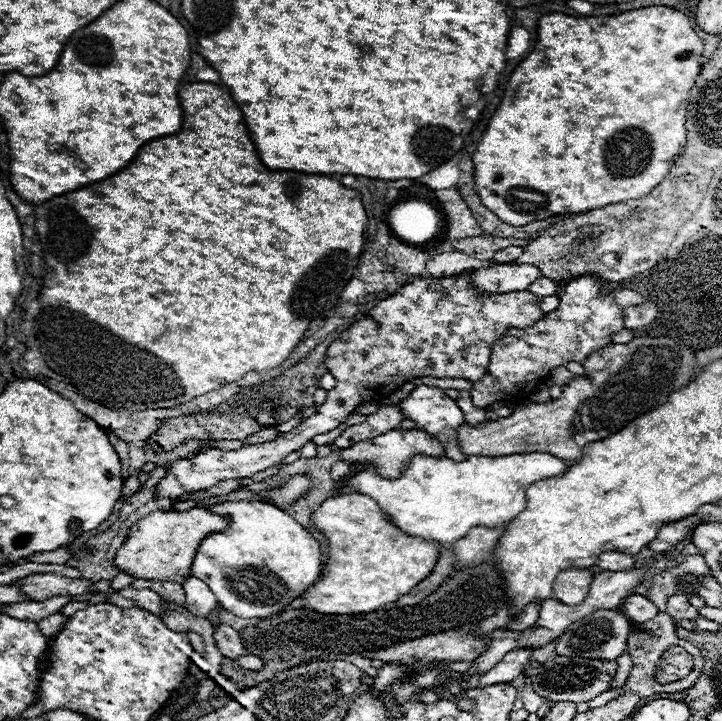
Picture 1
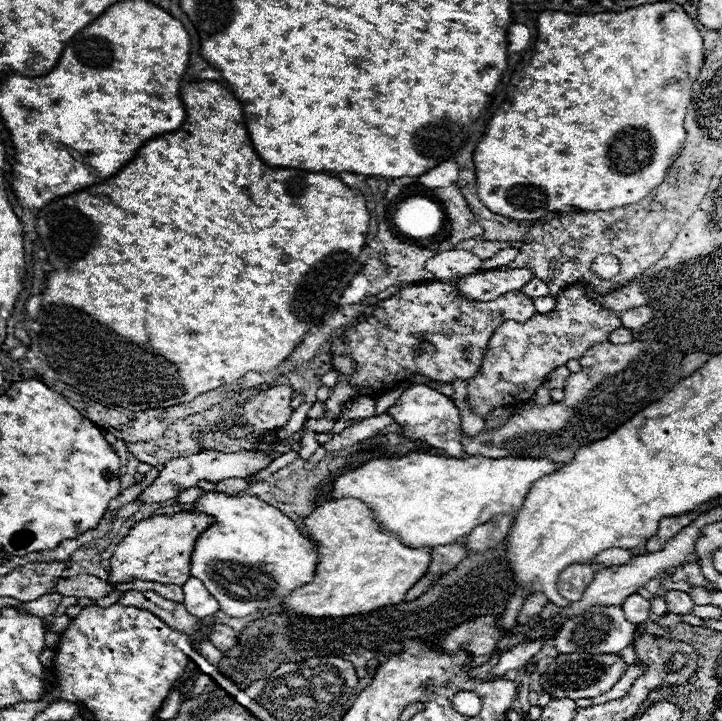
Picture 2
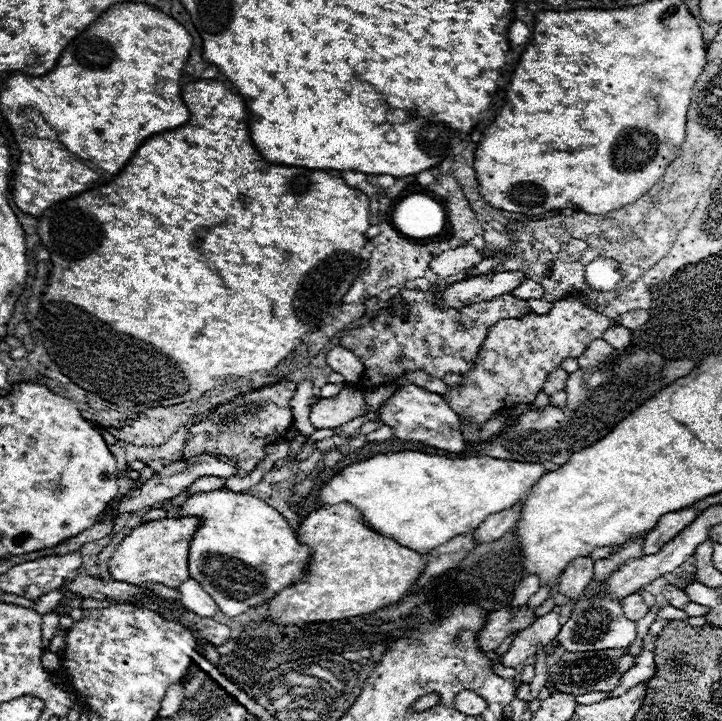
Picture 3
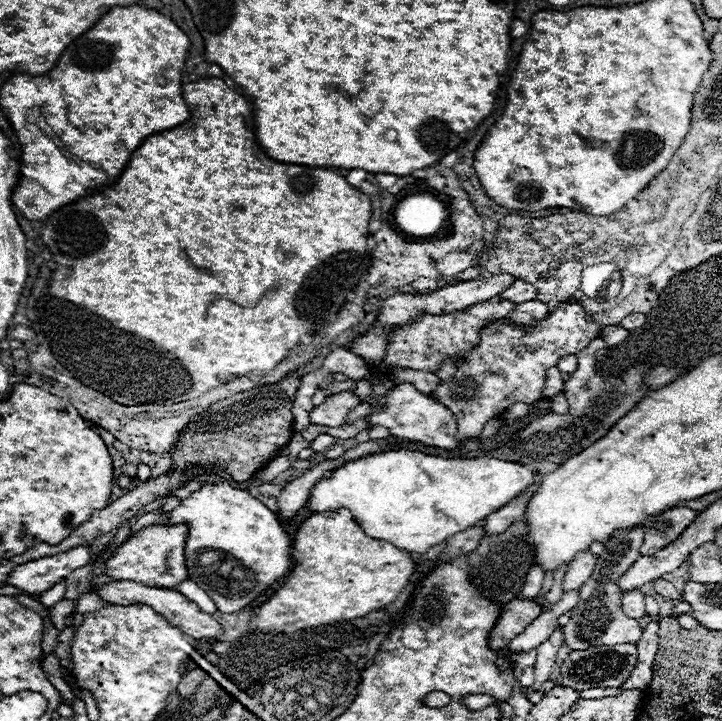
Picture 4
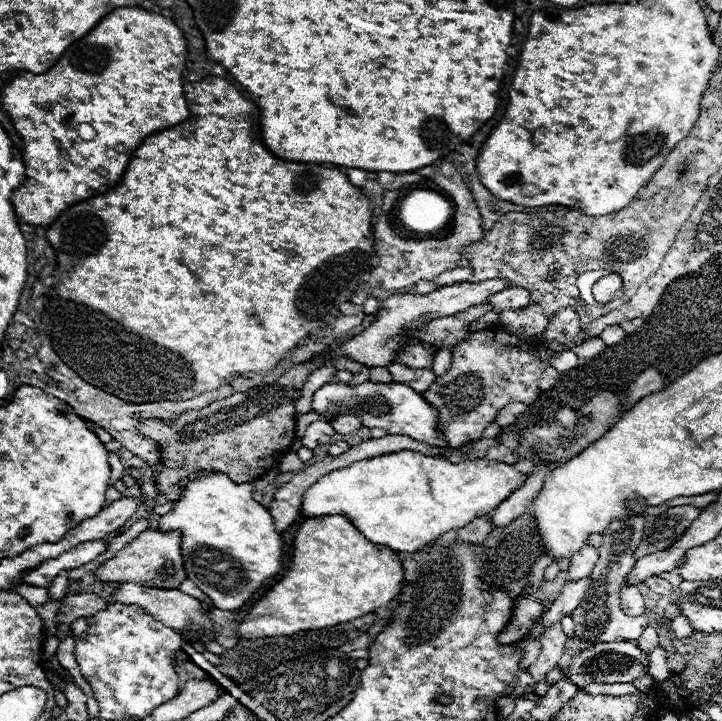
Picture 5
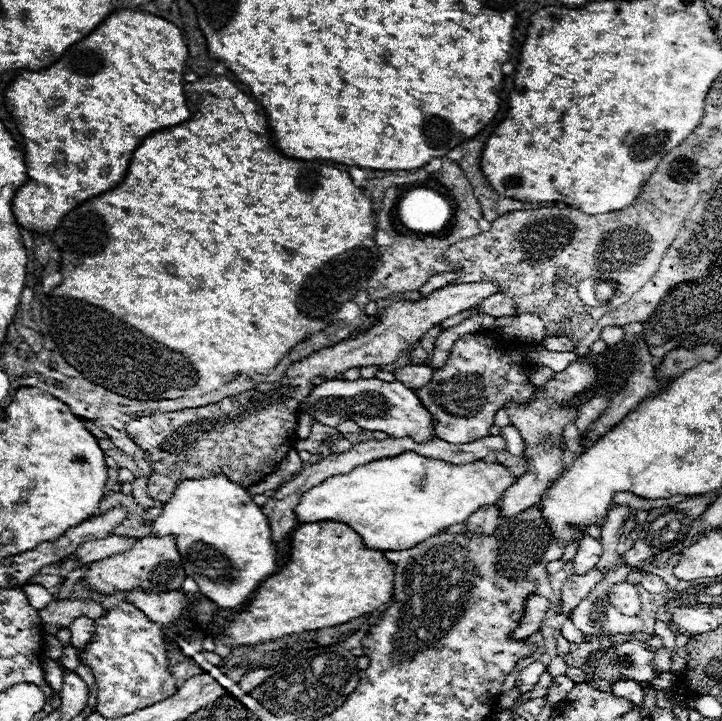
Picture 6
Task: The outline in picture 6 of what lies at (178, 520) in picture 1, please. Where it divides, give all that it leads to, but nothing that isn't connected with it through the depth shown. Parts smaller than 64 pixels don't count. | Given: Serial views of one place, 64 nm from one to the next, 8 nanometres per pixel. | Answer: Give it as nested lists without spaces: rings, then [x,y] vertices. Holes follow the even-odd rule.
[[[144,536],[138,540],[138,544],[134,544],[134,548],[88,564],[88,572],[84,576],[90,588],[104,594],[122,592],[130,588],[144,588],[148,592],[170,592],[170,590],[180,590],[184,578],[186,572],[182,568],[182,560],[174,536],[166,536],[166,538]]]

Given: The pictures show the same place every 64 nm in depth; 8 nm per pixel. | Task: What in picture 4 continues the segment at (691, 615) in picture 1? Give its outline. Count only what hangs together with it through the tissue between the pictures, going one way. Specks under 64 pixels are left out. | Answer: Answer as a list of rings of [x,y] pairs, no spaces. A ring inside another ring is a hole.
[[[656,580],[656,582],[654,582],[654,588],[656,588],[656,592],[658,592],[660,596],[664,596],[664,598],[682,600],[682,594],[680,594],[670,582],[666,582],[666,580]]]

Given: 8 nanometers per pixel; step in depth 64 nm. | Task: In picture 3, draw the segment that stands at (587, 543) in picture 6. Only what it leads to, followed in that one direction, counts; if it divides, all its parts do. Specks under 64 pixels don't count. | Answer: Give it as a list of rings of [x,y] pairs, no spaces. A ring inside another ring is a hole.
[[[576,558],[572,564],[566,566],[566,570],[560,574],[558,590],[566,598],[578,600],[584,592],[584,588],[594,578],[594,560],[592,558]]]

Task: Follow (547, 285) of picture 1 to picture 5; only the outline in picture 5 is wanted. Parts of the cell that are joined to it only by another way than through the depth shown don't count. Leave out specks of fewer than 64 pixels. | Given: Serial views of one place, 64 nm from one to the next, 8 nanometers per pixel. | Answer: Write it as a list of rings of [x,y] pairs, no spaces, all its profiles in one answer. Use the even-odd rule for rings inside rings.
[[[506,288],[494,296],[488,298],[488,302],[494,306],[496,312],[508,310],[508,308],[522,308],[528,304],[528,290],[524,288]]]

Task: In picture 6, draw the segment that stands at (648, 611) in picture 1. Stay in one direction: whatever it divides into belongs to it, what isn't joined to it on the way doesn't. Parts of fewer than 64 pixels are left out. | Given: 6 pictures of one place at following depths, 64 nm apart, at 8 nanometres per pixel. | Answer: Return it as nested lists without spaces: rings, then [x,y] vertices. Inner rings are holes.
[[[628,582],[614,586],[614,590],[610,594],[610,602],[626,616],[636,616],[640,612],[640,606],[642,606],[636,586],[628,584]]]

